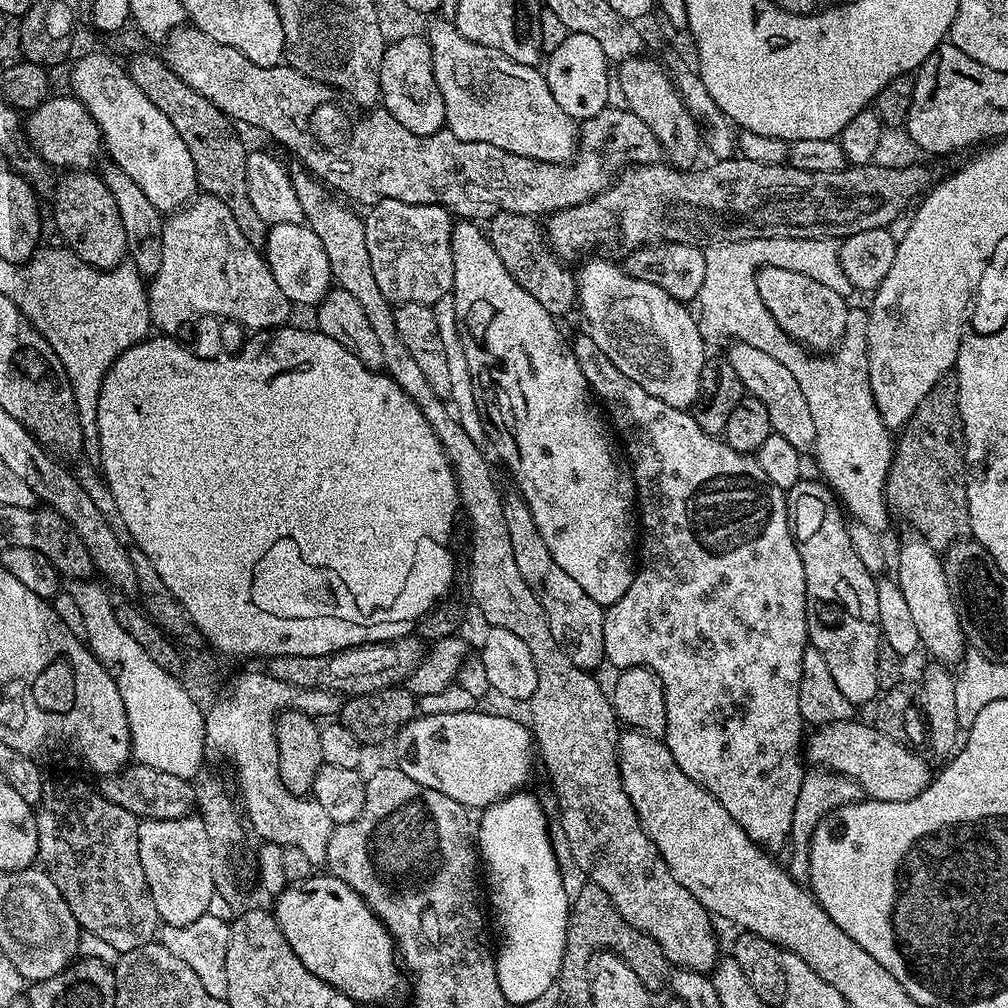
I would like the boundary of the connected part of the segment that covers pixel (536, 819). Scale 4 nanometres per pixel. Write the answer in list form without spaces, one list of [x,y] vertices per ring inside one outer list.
[[[517,790],[510,796],[505,796],[502,800],[497,800],[494,804],[489,804],[487,808],[479,813],[480,828],[475,829],[474,840],[478,845],[478,856],[482,861],[482,868],[488,871],[489,884],[486,884],[492,893],[487,893],[486,900],[490,905],[490,912],[496,915],[496,928],[500,931],[500,949],[495,949],[496,973],[498,974],[498,986],[502,988],[502,994],[505,1001],[509,1005],[512,1004],[532,1004],[535,1000],[540,1000],[548,991],[553,991],[554,985],[557,983],[560,967],[562,966],[562,958],[564,957],[564,947],[566,946],[566,930],[568,929],[568,909],[570,907],[570,897],[563,890],[563,876],[560,873],[559,862],[555,858],[555,852],[551,846],[551,838],[549,836],[549,817],[544,817],[544,808],[528,793],[528,790]]]

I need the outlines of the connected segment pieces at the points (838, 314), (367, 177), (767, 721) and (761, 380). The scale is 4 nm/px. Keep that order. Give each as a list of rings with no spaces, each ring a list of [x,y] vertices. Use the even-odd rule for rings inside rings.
[[[767,267],[756,273],[756,285],[758,294],[762,294],[764,305],[770,310],[778,326],[782,326],[784,333],[805,349],[824,354],[827,353],[824,352],[827,348],[835,349],[844,339],[850,304],[844,301],[846,299],[843,295],[836,293],[829,286],[792,270]]]
[[[181,26],[169,32],[164,47],[164,63],[174,70],[176,77],[186,86],[198,90],[198,94],[214,102],[225,116],[233,121],[241,125],[249,124],[252,128],[261,128],[266,135],[273,136],[280,144],[285,144],[305,164],[301,165],[309,173],[322,178],[323,183],[341,197],[349,196],[344,198],[349,201],[357,200],[358,203],[364,204],[363,206],[374,206],[379,200],[401,200],[407,204],[440,204],[468,222],[487,222],[499,212],[540,218],[540,215],[543,217],[545,214],[560,212],[564,208],[585,204],[592,199],[595,193],[605,187],[606,164],[613,164],[616,170],[623,169],[628,152],[634,151],[639,144],[644,147],[643,163],[657,163],[662,156],[659,142],[654,138],[654,134],[650,134],[650,126],[646,126],[642,118],[638,118],[627,108],[609,106],[608,120],[596,120],[596,124],[588,128],[587,150],[599,161],[598,165],[595,168],[580,168],[580,172],[572,172],[572,176],[568,176],[568,184],[548,184],[548,168],[540,168],[543,160],[531,160],[525,156],[510,154],[486,142],[466,142],[447,130],[429,136],[414,134],[406,130],[406,126],[402,126],[402,122],[398,122],[394,114],[390,114],[382,106],[361,115],[364,117],[360,120],[360,141],[355,144],[352,141],[348,112],[336,101],[336,89],[311,80],[297,68],[289,68],[283,63],[275,64],[273,68],[260,66],[258,62],[246,58],[246,54],[234,50],[234,46],[222,46],[222,42],[214,42],[210,34],[202,34],[202,30],[191,26]]]
[[[580,334],[576,341],[571,341],[570,347],[574,358],[578,358],[578,366],[582,366],[582,374],[586,374],[588,384],[592,387],[592,395],[602,405],[626,453],[627,463],[632,470],[632,480],[636,484],[638,524],[642,529],[642,543],[638,548],[638,567],[634,582],[630,582],[630,590],[626,590],[626,594],[622,594],[618,602],[607,605],[604,613],[604,659],[621,670],[648,668],[658,677],[666,702],[666,730],[662,739],[670,754],[674,754],[678,770],[682,770],[686,778],[706,789],[720,803],[722,810],[726,810],[726,814],[730,814],[730,818],[734,818],[734,822],[738,822],[738,826],[746,830],[753,844],[758,844],[765,850],[773,850],[772,848],[778,847],[783,840],[785,843],[789,839],[794,806],[798,802],[798,790],[802,790],[802,782],[806,775],[806,768],[800,765],[802,745],[806,740],[806,725],[800,713],[800,683],[802,658],[810,646],[808,595],[806,570],[802,570],[802,558],[798,554],[796,538],[792,534],[785,489],[774,486],[774,482],[766,478],[755,455],[734,450],[723,439],[706,434],[702,426],[698,426],[691,411],[666,406],[662,398],[646,394],[646,390],[642,390],[642,386],[638,386],[634,378],[626,378],[626,374],[618,370],[618,366],[614,366],[614,362],[610,362],[610,358],[602,354],[602,350],[598,350],[594,338]]]
[[[739,342],[733,343],[733,345],[733,348],[726,352],[726,359],[730,362],[730,366],[734,366],[738,378],[742,378],[745,393],[758,398],[758,402],[762,402],[762,406],[766,406],[766,414],[770,414],[770,426],[775,435],[786,438],[786,442],[790,442],[790,446],[797,448],[800,453],[807,453],[807,448],[809,451],[816,442],[814,418],[810,418],[810,406],[806,406],[806,394],[802,394],[802,386],[798,386],[794,374],[790,374],[790,370],[786,370],[786,366],[782,366],[782,362],[778,362],[778,358],[770,358],[770,354],[766,354],[764,350],[758,350],[758,346]]]

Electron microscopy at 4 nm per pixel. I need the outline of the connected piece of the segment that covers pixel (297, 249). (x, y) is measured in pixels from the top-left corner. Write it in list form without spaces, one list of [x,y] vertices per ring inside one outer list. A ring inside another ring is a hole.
[[[304,222],[273,224],[269,227],[266,237],[267,248],[268,268],[274,274],[274,282],[278,282],[282,294],[286,294],[286,298],[296,306],[319,305],[320,301],[328,295],[334,281],[330,270],[330,258],[326,258],[326,250],[322,248],[318,234],[314,234],[314,230]]]

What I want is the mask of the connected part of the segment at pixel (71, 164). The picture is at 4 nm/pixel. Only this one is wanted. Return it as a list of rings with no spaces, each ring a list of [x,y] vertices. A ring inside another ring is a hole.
[[[71,94],[49,95],[47,100],[27,113],[22,127],[30,147],[53,169],[92,170],[97,167],[100,152],[102,156],[100,128],[88,113],[87,106]]]

